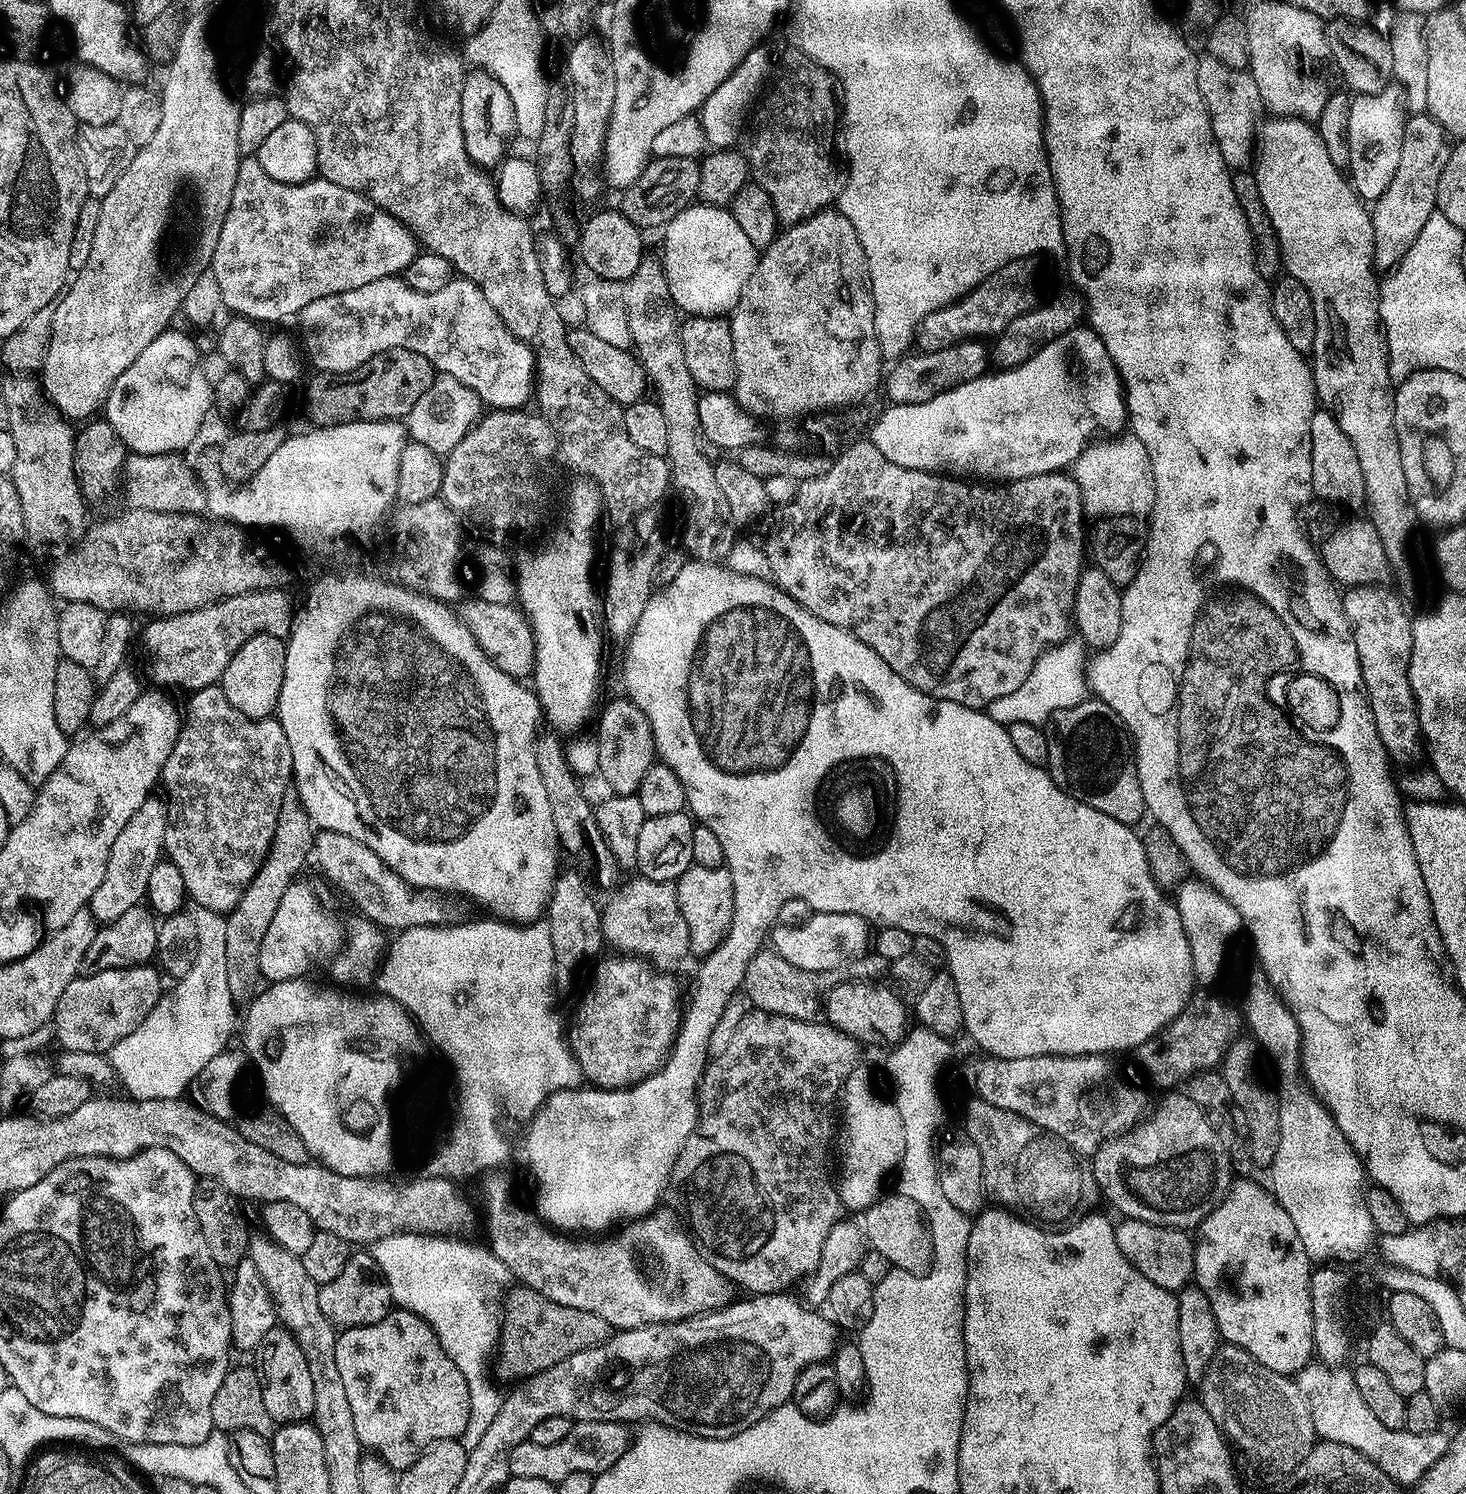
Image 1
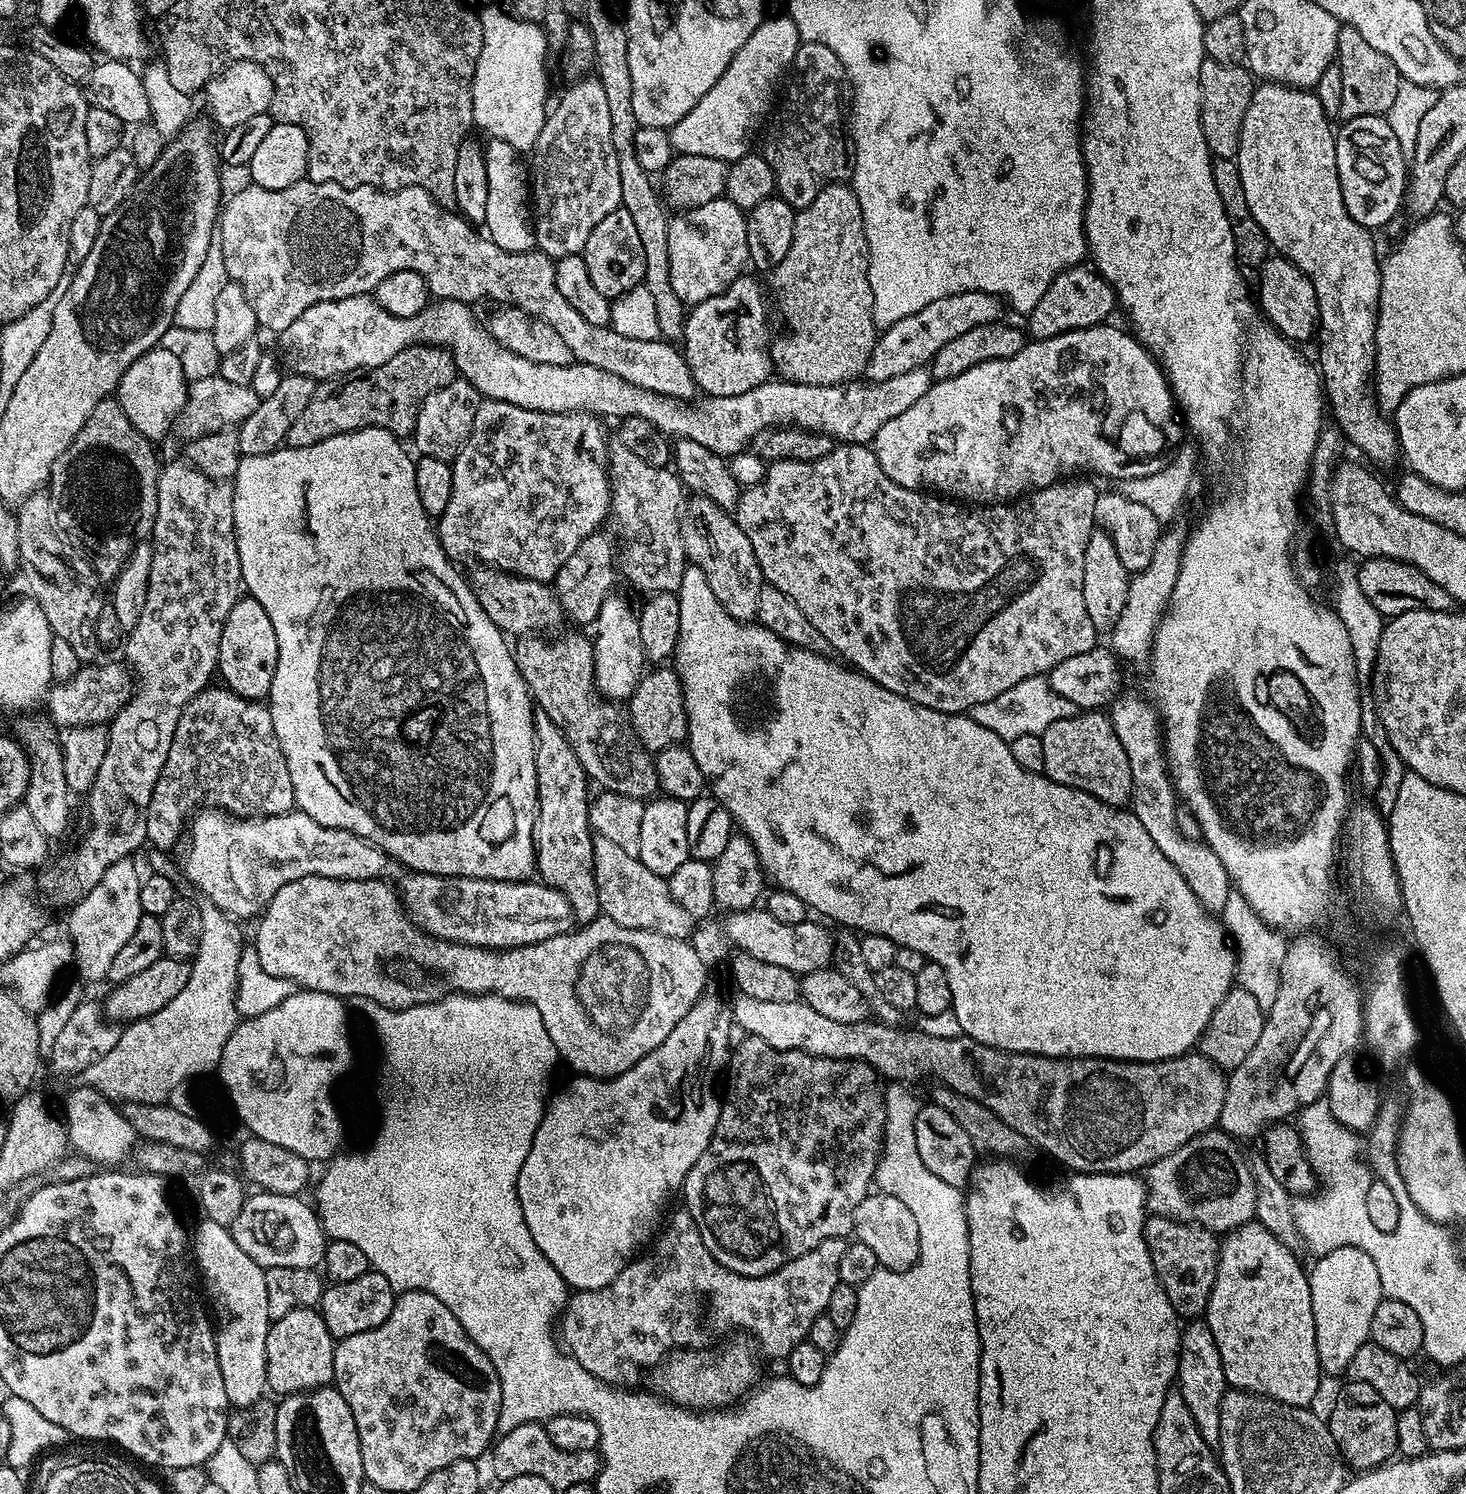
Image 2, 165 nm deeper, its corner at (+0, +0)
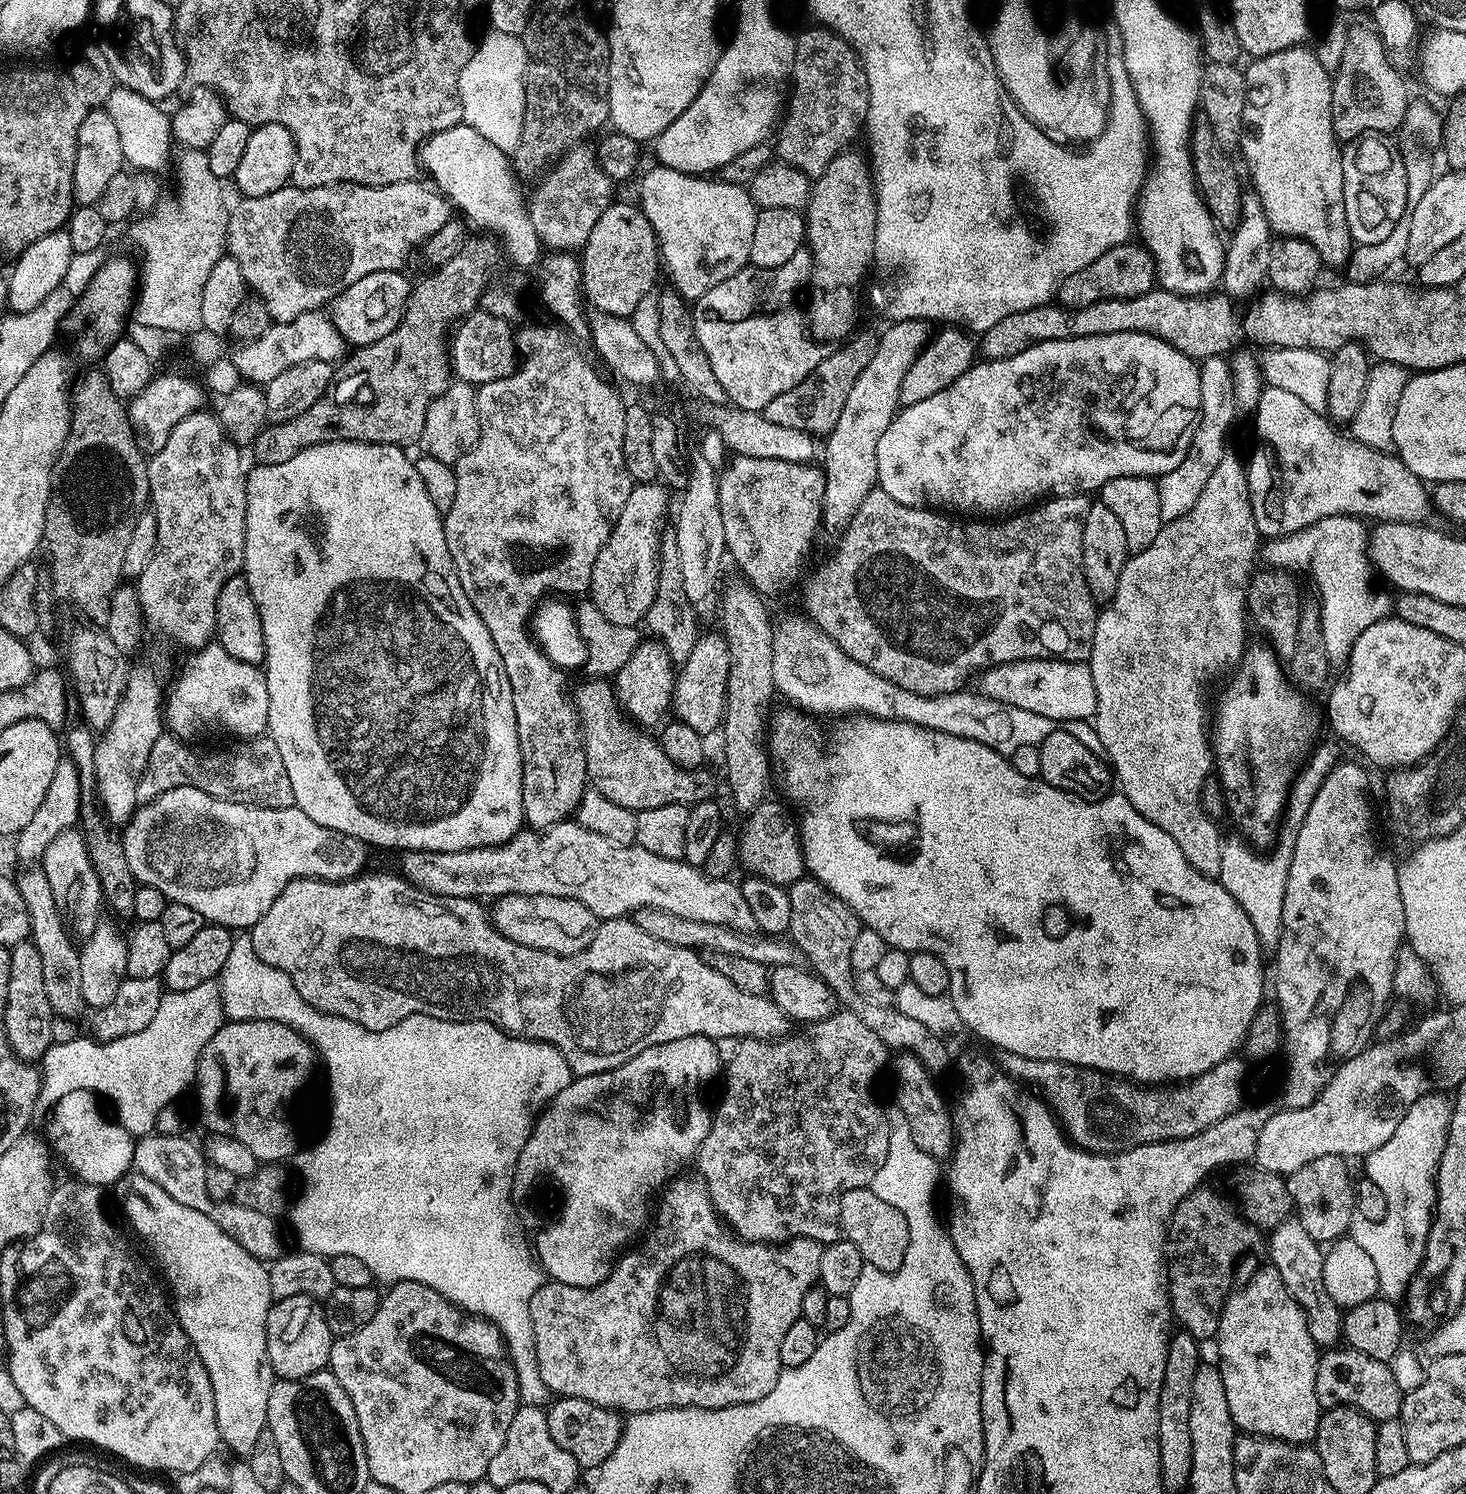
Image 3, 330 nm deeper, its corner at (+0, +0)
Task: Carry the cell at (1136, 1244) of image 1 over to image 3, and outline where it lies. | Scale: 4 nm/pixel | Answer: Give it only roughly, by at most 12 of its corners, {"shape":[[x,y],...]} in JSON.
{"shape":[[1209,1186],[1168,1224],[1173,1317],[1211,1341],[1258,1229]]}

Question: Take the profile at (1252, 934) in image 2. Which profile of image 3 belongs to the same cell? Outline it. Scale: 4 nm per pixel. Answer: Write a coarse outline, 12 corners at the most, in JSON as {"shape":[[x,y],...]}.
{"shape":[[1332,738],[1315,745],[1289,789],[1271,854],[1222,842],[1216,877],[1246,911],[1261,947],[1280,944],[1298,830],[1326,774]]}

